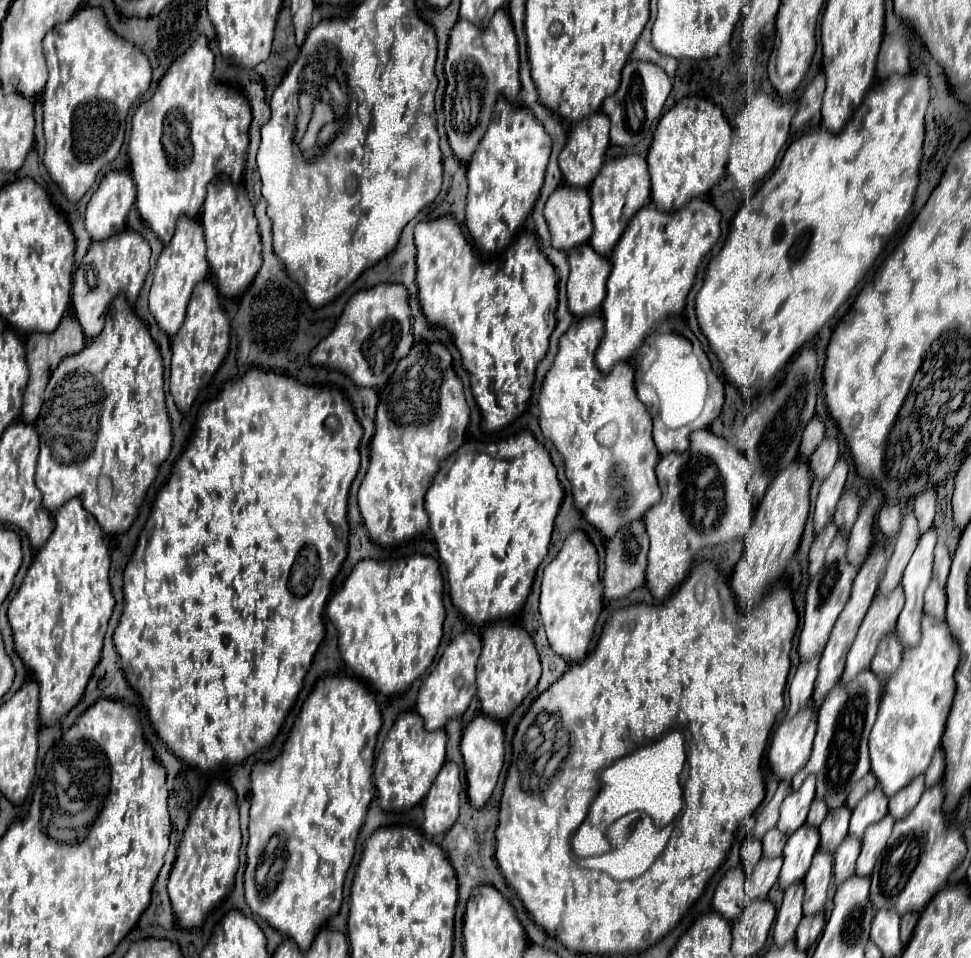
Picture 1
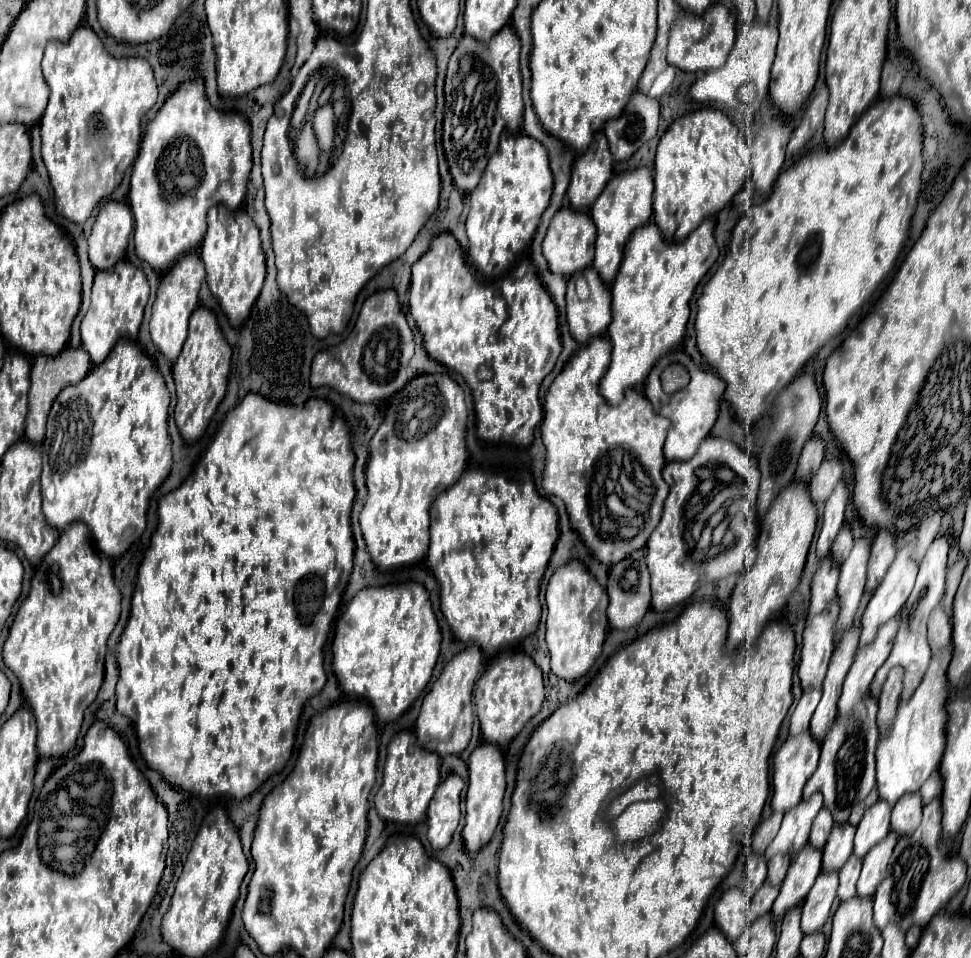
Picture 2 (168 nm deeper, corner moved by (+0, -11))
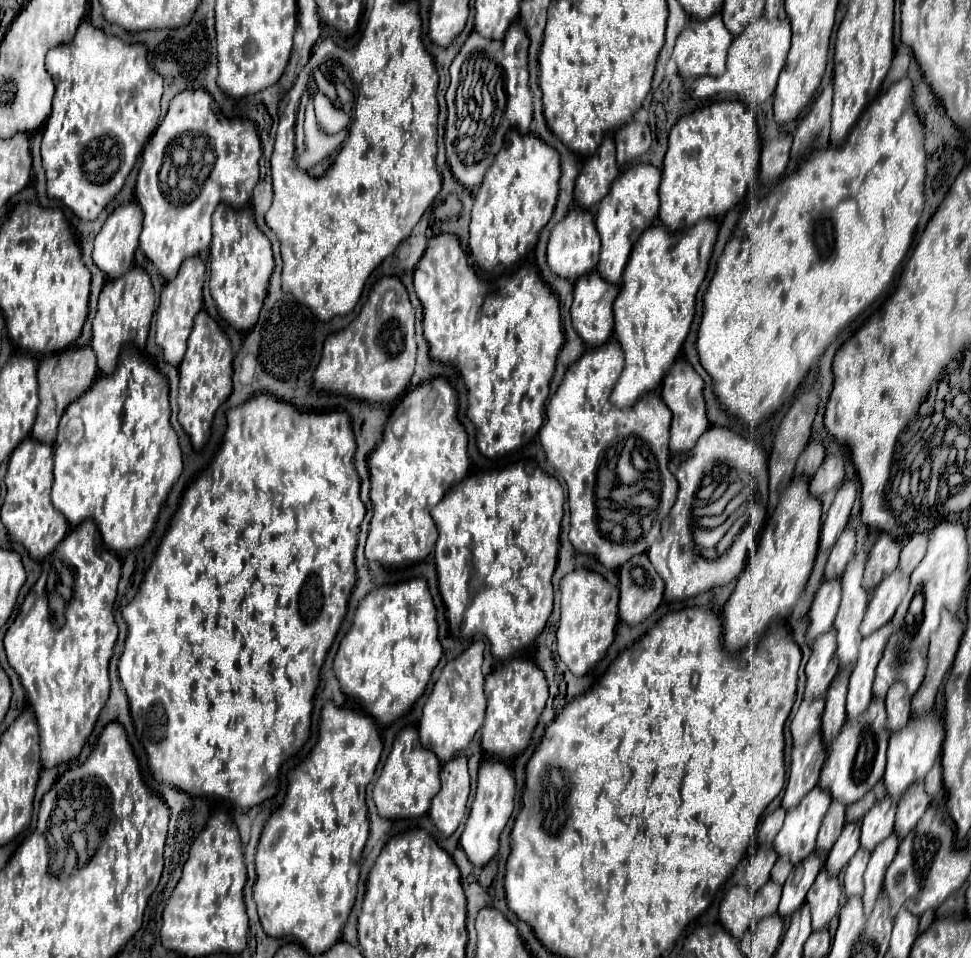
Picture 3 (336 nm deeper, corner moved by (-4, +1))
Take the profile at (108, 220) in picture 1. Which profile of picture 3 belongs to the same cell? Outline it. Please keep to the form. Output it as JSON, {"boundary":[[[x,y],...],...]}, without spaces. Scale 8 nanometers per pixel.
{"boundary":[[[127,202],[117,206],[101,226],[99,234],[95,236],[95,246],[93,246],[93,262],[97,264],[99,270],[107,274],[107,278],[117,278],[123,276],[131,266],[133,266],[133,254],[139,244],[139,232],[141,232],[141,208],[137,202]]]}

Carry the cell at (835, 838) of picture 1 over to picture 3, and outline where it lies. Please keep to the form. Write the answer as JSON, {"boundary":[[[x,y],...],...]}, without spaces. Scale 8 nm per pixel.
{"boundary":[[[847,822],[841,836],[833,844],[833,848],[829,850],[825,868],[833,876],[837,876],[839,870],[845,868],[847,862],[851,860],[851,856],[857,852],[857,848],[859,848],[859,828],[861,828],[861,822]]]}

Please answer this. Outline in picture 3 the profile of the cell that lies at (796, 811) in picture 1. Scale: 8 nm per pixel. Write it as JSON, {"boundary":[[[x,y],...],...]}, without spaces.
{"boundary":[[[811,790],[797,808],[791,808],[773,842],[777,854],[787,856],[793,864],[805,860],[815,850],[815,838],[829,804],[827,790]]]}

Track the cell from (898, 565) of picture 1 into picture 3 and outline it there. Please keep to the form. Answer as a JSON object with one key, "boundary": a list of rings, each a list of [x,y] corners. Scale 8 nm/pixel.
{"boundary":[[[897,568],[895,572],[885,576],[885,580],[881,580],[881,584],[873,590],[871,602],[867,604],[867,612],[861,624],[863,638],[873,634],[877,628],[881,628],[893,618],[897,606],[907,594],[907,588],[909,588],[909,576],[905,576],[901,568]]]}

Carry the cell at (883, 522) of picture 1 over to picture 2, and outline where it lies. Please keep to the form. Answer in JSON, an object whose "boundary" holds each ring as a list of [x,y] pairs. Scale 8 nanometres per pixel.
{"boundary":[[[879,530],[877,538],[873,540],[871,558],[869,558],[869,572],[867,572],[867,586],[865,586],[867,594],[873,594],[877,584],[881,584],[887,568],[895,560],[895,554],[897,554],[897,548],[895,548],[893,534]]]}

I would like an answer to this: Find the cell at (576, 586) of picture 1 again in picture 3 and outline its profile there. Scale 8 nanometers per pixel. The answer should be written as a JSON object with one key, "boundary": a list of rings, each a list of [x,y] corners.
{"boundary":[[[575,568],[559,582],[561,588],[561,620],[557,628],[557,652],[565,666],[575,674],[587,674],[613,644],[617,628],[619,592],[601,574],[587,568]]]}

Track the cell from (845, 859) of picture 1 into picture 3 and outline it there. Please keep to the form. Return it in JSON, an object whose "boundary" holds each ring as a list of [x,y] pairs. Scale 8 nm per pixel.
{"boundary":[[[859,848],[855,856],[849,860],[847,870],[845,870],[845,880],[843,880],[843,890],[847,896],[863,896],[863,872],[869,862],[869,852]]]}

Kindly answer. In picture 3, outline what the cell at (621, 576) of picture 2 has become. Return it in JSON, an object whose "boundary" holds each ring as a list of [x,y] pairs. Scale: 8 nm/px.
{"boundary":[[[647,554],[631,556],[619,568],[619,620],[635,626],[649,618],[663,600],[663,580]]]}

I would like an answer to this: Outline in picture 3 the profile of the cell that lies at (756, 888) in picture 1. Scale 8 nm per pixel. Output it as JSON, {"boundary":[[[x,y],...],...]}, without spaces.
{"boundary":[[[769,880],[769,884],[765,884],[765,888],[761,888],[755,896],[755,914],[757,914],[757,918],[773,916],[777,912],[779,898],[781,898],[781,886]]]}

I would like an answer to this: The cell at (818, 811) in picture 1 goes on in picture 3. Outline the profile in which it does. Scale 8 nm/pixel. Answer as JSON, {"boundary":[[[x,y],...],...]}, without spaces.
{"boundary":[[[833,800],[823,822],[821,822],[821,830],[817,836],[817,848],[821,852],[829,852],[831,846],[835,844],[837,836],[841,834],[845,824],[845,804],[841,804],[839,800]]]}

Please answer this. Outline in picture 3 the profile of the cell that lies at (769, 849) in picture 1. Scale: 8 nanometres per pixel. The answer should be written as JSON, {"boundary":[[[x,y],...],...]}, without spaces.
{"boundary":[[[781,856],[781,858],[777,860],[777,864],[773,866],[773,876],[771,876],[771,880],[773,880],[773,882],[777,882],[777,884],[783,884],[783,882],[787,880],[787,876],[789,876],[791,868],[793,868],[793,864],[789,862],[789,858]]]}

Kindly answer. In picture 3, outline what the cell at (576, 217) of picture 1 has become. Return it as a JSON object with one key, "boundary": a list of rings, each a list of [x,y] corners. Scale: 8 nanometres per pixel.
{"boundary":[[[571,208],[567,212],[565,220],[561,220],[561,224],[557,224],[551,230],[549,246],[547,246],[547,262],[557,276],[575,282],[579,276],[595,270],[595,266],[599,262],[599,246],[601,246],[601,242],[597,236],[593,214],[583,208]]]}

